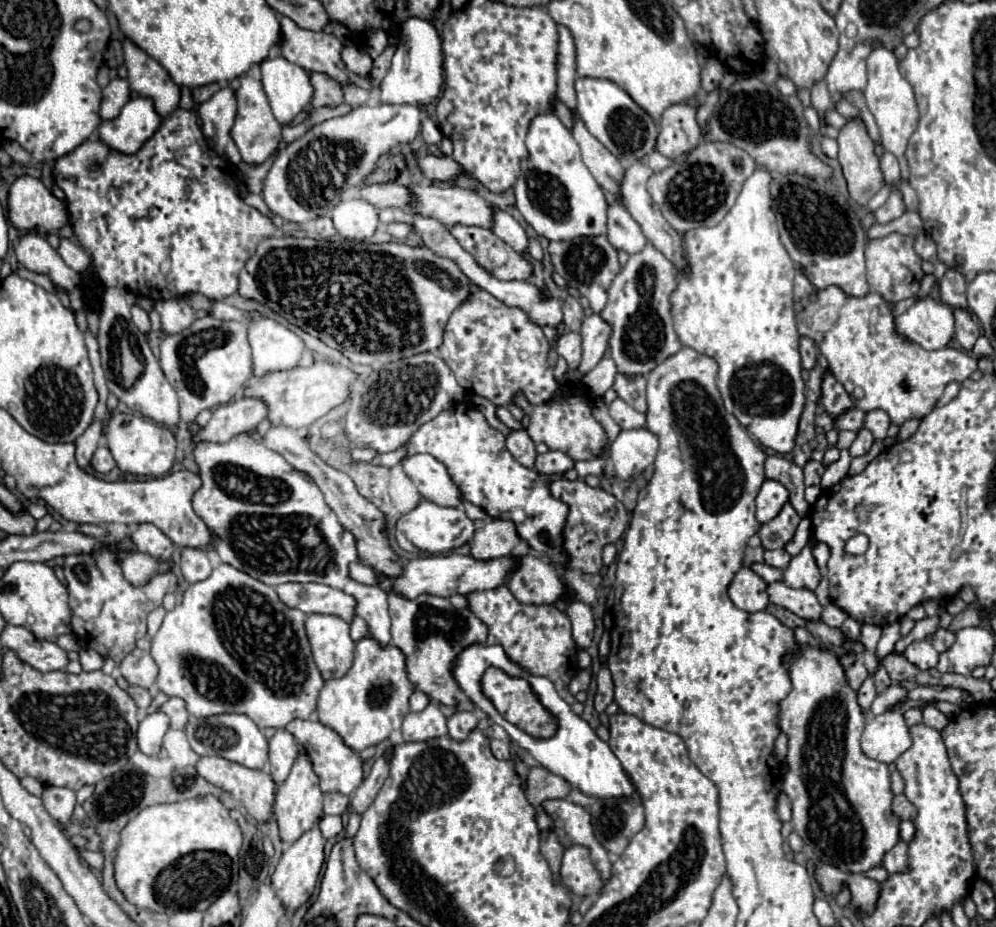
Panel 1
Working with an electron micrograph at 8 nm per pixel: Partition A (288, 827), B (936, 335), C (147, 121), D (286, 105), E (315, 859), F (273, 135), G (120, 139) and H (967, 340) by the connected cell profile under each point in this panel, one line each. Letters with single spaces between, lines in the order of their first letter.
A
B
C G
D
E
F
H

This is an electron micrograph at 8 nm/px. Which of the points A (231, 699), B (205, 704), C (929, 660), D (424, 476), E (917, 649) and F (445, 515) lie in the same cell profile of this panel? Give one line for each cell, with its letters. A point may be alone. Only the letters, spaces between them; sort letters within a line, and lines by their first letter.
A B
C E
D
F

